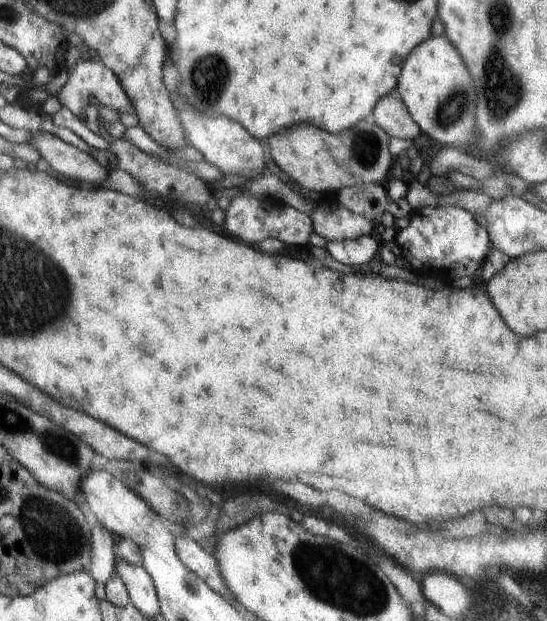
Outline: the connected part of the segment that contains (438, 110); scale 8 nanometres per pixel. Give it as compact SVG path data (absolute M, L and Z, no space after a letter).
M432 35L411 50L402 65L395 93L403 100L409 115L420 127L422 133L445 146L464 149L472 145L472 139L476 136L477 129L474 116L476 106L475 86L469 70L448 37Z

